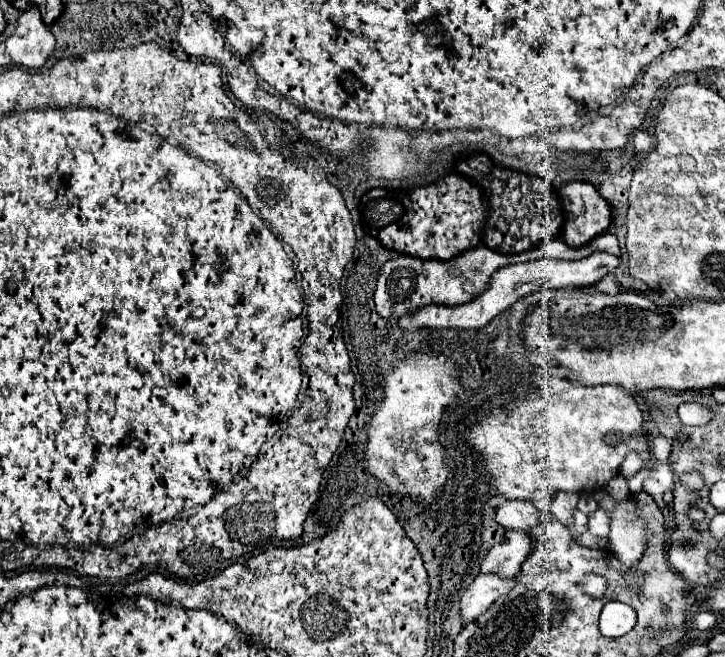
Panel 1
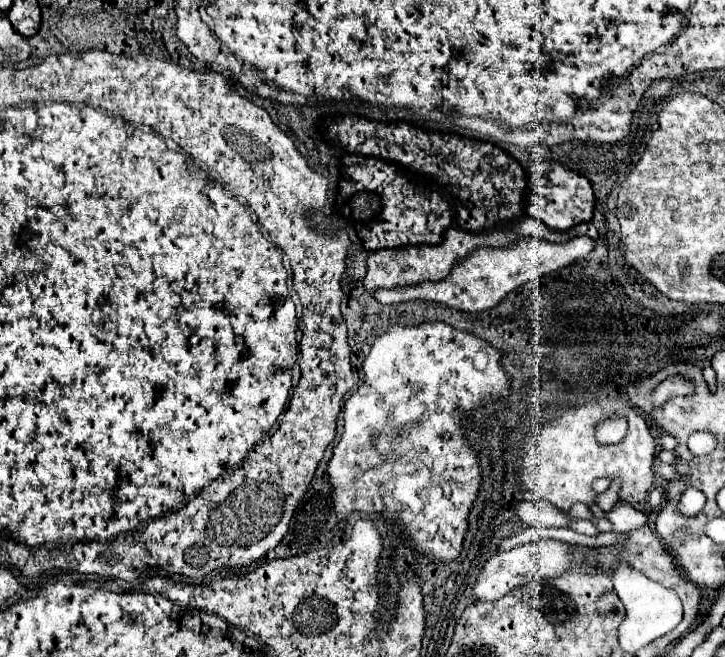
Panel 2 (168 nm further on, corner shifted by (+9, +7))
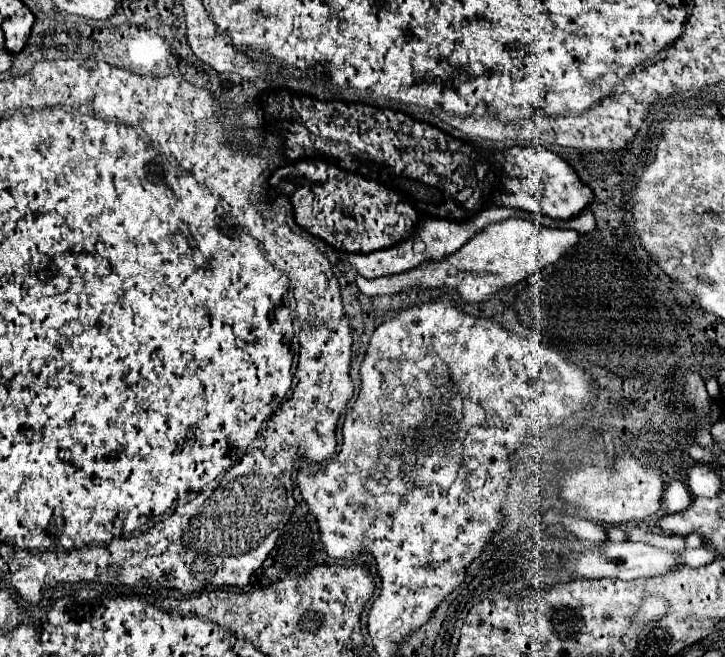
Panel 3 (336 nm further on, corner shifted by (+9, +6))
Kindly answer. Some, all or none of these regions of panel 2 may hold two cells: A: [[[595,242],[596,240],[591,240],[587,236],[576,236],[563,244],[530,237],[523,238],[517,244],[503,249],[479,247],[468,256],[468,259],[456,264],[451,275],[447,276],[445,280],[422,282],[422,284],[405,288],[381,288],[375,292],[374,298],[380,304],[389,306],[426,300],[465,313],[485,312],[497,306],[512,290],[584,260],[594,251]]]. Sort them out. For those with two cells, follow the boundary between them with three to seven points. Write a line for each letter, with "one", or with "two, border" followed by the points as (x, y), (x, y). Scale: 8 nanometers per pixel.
A: one

